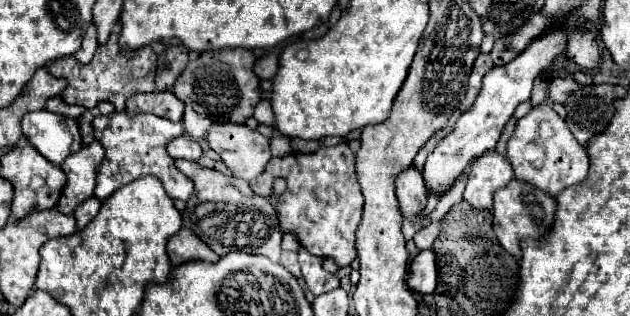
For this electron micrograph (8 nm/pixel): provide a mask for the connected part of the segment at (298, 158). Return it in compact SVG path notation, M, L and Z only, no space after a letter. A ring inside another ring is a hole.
M341 142L337 146L319 148L313 154L287 154L281 158L271 158L265 168L265 170L273 170L273 176L283 176L287 180L287 190L283 194L283 200L275 206L283 232L293 230L299 236L301 244L311 254L321 258L333 258L339 268L349 268L353 258L357 256L355 230L357 230L357 224L361 222L363 200L361 200L361 190L357 188L353 160L355 160L355 154L347 146L347 142Z

